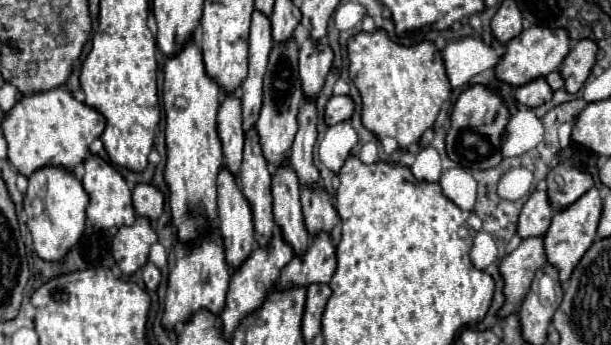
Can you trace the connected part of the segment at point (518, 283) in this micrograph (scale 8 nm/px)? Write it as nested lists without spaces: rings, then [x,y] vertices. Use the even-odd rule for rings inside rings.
[[[543,236],[525,238],[507,258],[501,260],[499,270],[505,280],[505,306],[499,316],[507,316],[517,312],[519,300],[527,294],[535,272],[547,264],[547,256],[543,250]]]

